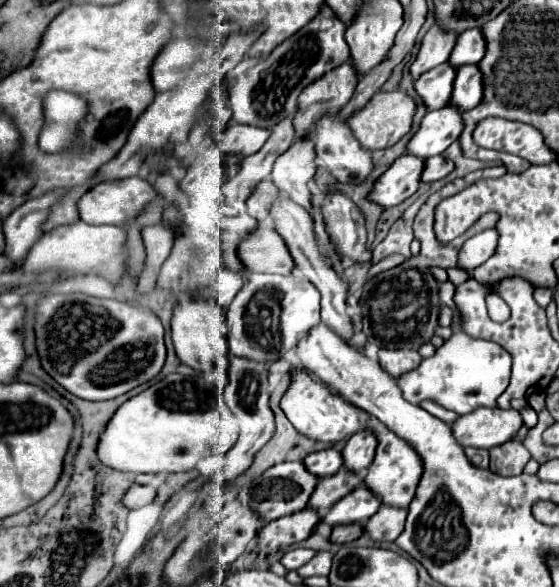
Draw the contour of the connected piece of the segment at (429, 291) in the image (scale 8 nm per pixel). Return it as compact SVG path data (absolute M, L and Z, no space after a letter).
M489 166L485 170L477 170L465 178L453 180L447 186L443 186L439 192L431 194L427 202L419 208L413 230L421 242L421 252L417 256L411 256L403 264L381 272L373 278L367 280L363 294L359 298L359 306L363 312L363 332L367 336L367 342L377 346L377 348L413 348L417 350L419 346L431 342L435 336L435 328L439 326L439 310L441 310L441 300L439 300L439 282L431 276L431 268L457 268L457 256L467 238L457 238L449 246L439 246L433 234L433 210L441 198L447 198L451 194L461 192L461 188L473 184L479 178L501 178L507 172L505 166Z

